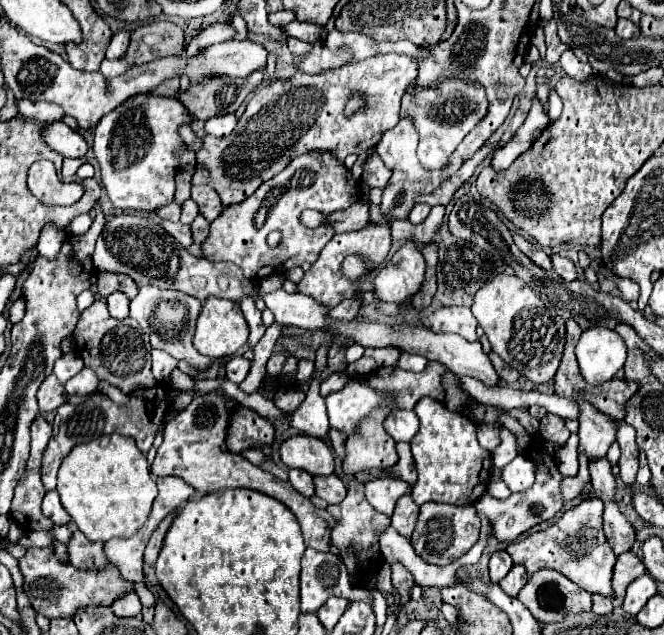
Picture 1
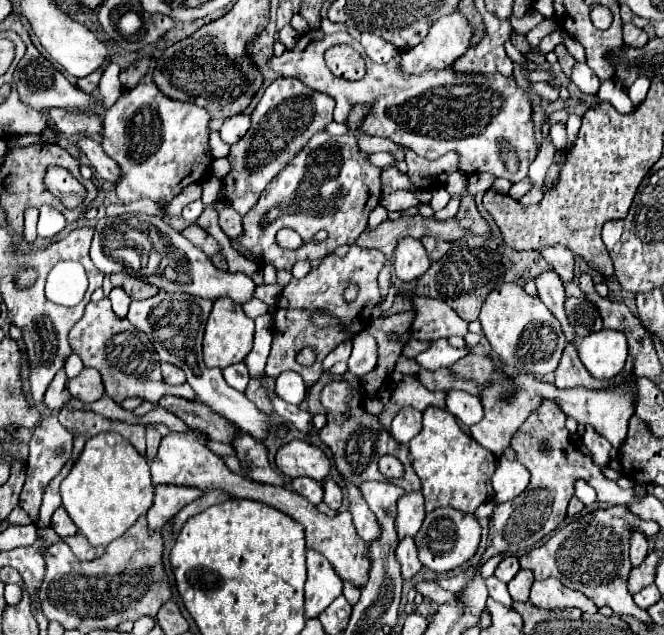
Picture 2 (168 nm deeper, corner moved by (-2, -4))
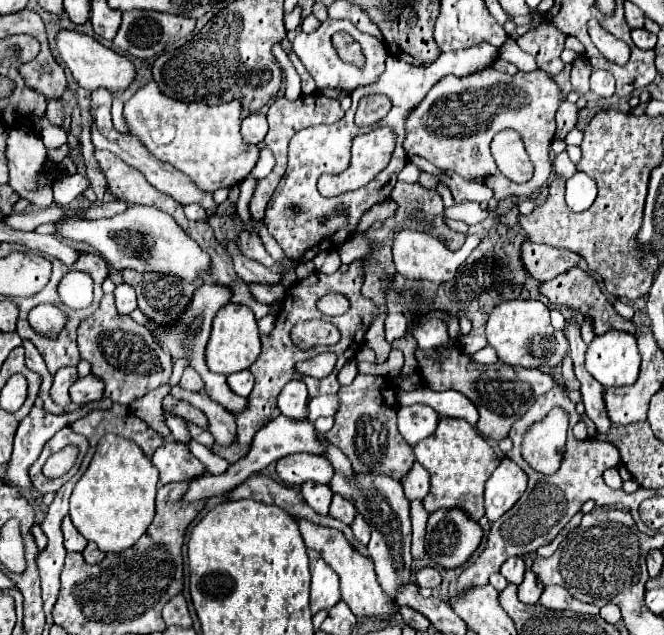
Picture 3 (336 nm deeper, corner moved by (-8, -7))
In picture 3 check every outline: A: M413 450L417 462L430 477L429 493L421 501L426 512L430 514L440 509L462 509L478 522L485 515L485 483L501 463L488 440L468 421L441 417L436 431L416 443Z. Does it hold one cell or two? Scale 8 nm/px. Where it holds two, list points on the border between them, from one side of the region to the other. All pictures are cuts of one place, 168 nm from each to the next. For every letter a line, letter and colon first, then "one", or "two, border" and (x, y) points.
A: one

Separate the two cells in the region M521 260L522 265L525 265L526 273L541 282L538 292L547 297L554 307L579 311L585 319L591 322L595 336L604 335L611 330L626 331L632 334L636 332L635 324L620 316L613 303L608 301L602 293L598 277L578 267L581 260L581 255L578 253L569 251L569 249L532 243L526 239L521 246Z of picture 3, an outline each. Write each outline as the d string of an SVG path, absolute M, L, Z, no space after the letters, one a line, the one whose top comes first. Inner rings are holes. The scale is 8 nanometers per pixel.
M526 239L521 246L521 260L530 277L545 282L578 266L581 255L569 249L532 243Z
M575 266L565 273L557 275L550 281L541 282L538 286L538 292L548 298L554 307L565 307L570 311L579 311L585 319L588 319L593 327L595 336L604 335L611 330L626 331L634 334L636 332L635 324L629 319L624 319L617 313L613 303L608 301L602 293L598 277L593 273L582 271L580 267Z

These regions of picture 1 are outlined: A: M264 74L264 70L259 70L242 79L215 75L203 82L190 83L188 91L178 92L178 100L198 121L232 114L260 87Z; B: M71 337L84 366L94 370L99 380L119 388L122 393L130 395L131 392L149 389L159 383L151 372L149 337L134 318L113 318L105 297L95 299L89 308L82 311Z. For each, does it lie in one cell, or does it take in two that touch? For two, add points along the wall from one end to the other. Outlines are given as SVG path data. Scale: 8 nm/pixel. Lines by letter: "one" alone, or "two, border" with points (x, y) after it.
A: one
B: one

